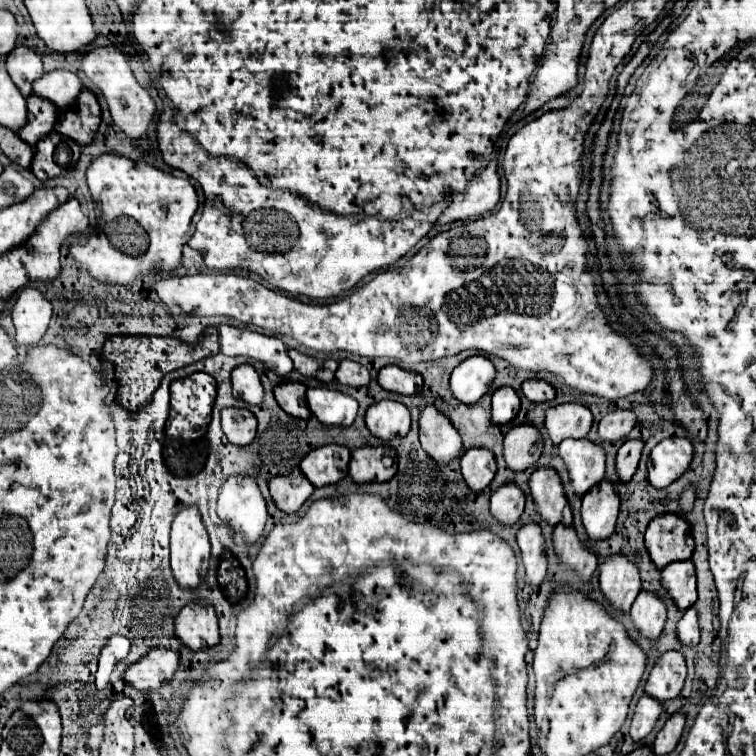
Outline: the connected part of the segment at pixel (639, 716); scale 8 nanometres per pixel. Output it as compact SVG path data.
M643 695L637 703L633 719L631 719L631 731L629 733L631 733L633 741L645 739L653 731L659 715L661 715L661 703L649 695Z

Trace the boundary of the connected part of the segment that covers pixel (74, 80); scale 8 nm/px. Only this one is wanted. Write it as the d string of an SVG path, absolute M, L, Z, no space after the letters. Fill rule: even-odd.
M55 69L51 73L45 73L41 79L33 83L33 93L37 97L53 101L57 109L69 109L77 101L81 89L83 85L79 77L65 69Z

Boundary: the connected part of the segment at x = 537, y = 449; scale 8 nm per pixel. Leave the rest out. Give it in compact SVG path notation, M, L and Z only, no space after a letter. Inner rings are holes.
M529 423L513 427L503 441L503 457L511 471L525 471L541 457L543 441L537 429Z

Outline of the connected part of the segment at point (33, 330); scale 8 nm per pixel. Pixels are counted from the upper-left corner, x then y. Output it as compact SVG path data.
M25 287L13 307L17 343L37 345L51 321L51 303L35 287Z

